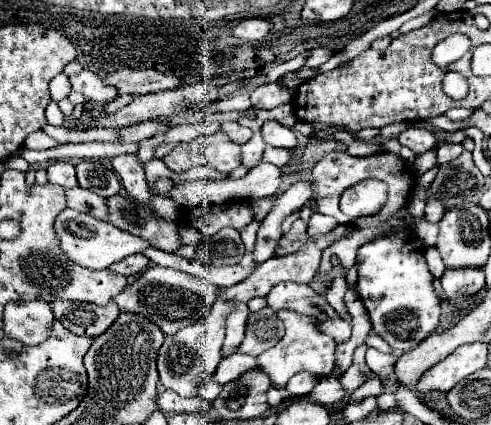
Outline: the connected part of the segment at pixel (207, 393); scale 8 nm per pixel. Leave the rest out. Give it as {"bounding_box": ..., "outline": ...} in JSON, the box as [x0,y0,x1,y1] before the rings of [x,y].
{"bounding_box":[197,379,221,401],"outline":[[[209,379],[209,381],[205,381],[205,383],[197,389],[197,393],[199,393],[203,399],[213,401],[213,399],[221,393],[221,385],[219,385],[219,383],[215,383],[213,379]]]}

